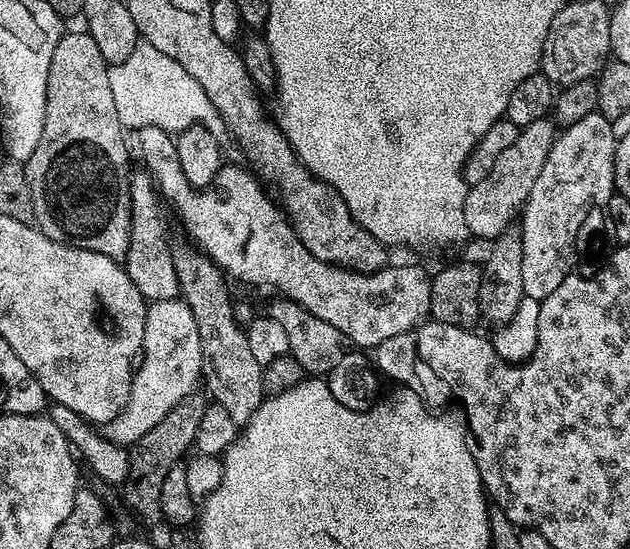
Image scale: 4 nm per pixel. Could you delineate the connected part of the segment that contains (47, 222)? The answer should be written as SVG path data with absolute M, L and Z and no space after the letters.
M89 32L82 34L63 33L62 39L56 44L56 52L52 52L52 68L48 72L48 92L46 93L46 119L44 120L44 132L40 136L40 144L36 144L36 152L25 162L28 188L31 189L32 204L35 205L34 222L37 229L44 236L56 240L65 246L80 246L83 248L110 248L106 246L128 245L130 229L132 228L132 212L130 211L130 179L132 166L130 158L126 155L126 138L120 116L116 116L116 104L112 101L112 84L110 83L110 71L104 56L100 56L100 48L96 48L96 40L92 40Z

